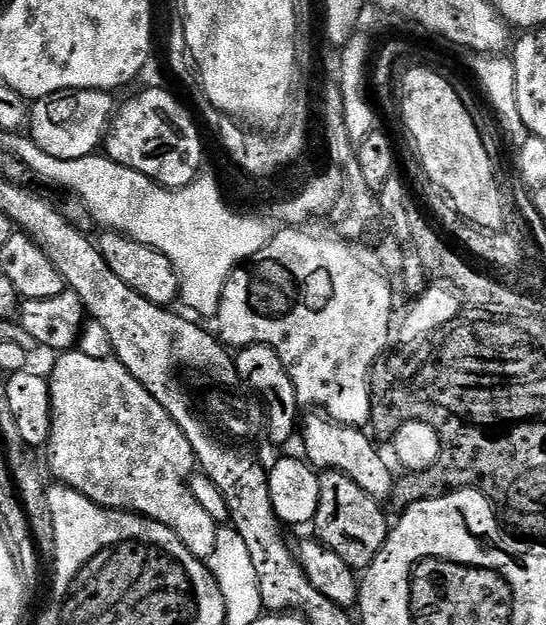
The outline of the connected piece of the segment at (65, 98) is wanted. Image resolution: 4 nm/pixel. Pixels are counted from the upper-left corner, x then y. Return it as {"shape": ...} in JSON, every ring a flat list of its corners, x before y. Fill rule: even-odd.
{"shape":[[85,90,84,92,60,92,58,96,47,96,36,100,29,108,29,135,31,140,41,146,45,154,62,160,76,160,96,155,100,151,107,128,111,125,111,117,115,115,117,100,111,92]]}

